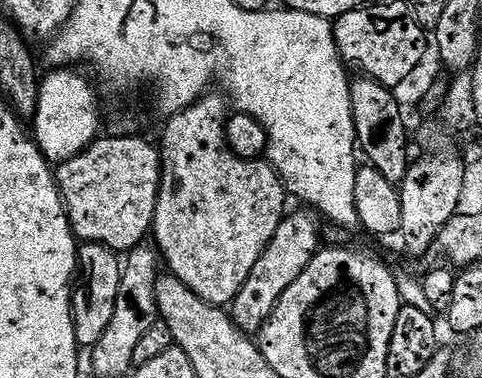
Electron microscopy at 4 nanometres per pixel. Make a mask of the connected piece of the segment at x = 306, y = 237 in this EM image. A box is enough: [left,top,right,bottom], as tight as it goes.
[233,218,321,332]

